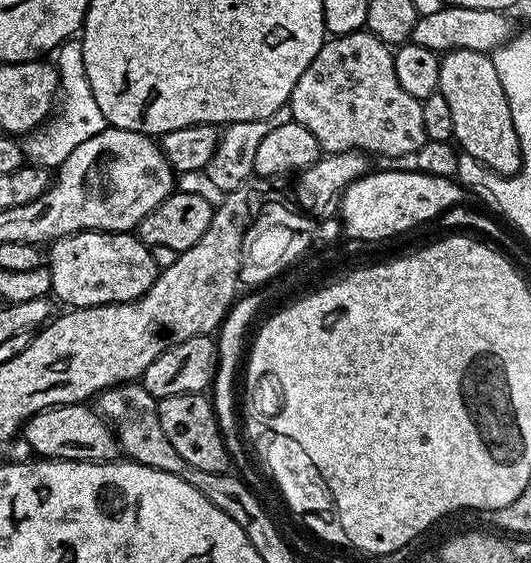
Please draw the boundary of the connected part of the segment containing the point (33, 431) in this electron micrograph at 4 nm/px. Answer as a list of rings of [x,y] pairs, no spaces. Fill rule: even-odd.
[[[84,402],[42,409],[25,421],[22,436],[30,442],[33,453],[46,460],[77,460],[103,464],[115,461],[122,452],[111,424],[95,407]]]

